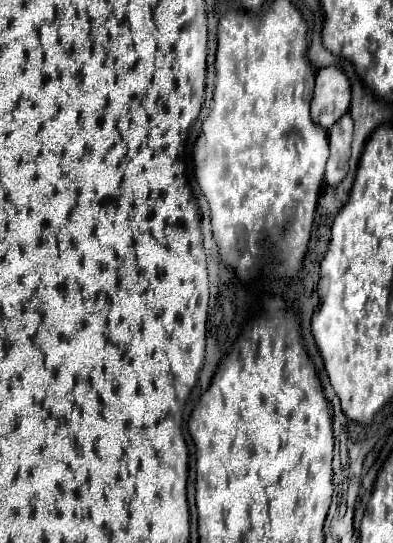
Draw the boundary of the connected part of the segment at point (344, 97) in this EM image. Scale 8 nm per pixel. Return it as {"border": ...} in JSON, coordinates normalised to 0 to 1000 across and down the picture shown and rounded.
{"border":[[[822,123],[807,131],[802,175],[796,175],[796,219],[837,238],[863,212],[888,204],[893,190],[893,153],[873,127],[863,123]]]}

